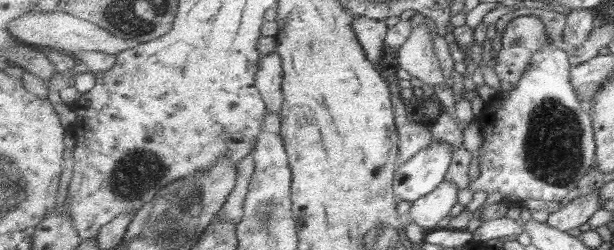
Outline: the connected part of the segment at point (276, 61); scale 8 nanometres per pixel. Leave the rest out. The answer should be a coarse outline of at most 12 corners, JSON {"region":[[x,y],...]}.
{"region":[[263,55],[256,88],[269,112],[284,104],[282,57]]}

